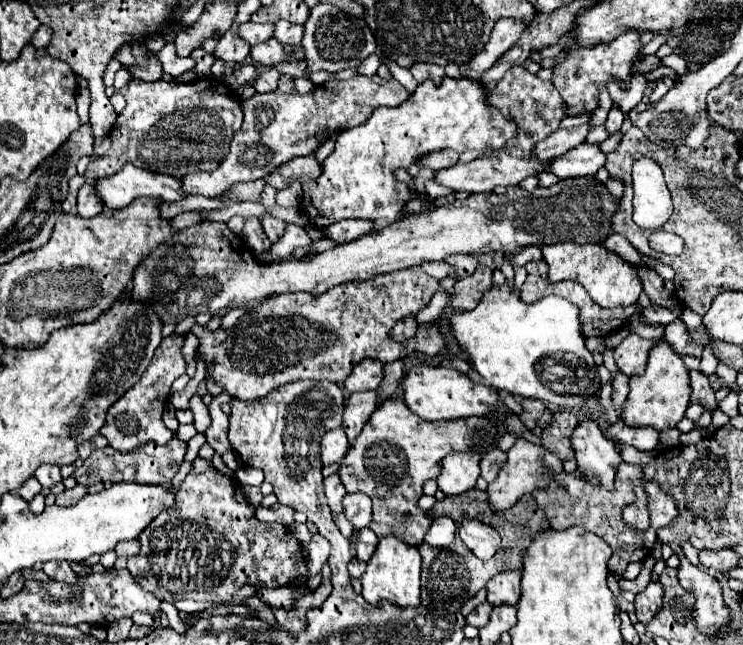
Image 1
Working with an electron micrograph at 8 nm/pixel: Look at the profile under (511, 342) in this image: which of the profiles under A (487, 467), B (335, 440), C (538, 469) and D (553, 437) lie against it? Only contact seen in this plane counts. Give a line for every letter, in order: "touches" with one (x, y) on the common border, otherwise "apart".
A: apart
B: apart
C: apart
D: touches (563, 408)

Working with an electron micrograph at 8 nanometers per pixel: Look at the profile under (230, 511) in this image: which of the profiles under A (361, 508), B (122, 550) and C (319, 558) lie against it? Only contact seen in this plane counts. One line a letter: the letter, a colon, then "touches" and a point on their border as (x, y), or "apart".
A: apart
B: touches (138, 549)
C: touches (306, 563)

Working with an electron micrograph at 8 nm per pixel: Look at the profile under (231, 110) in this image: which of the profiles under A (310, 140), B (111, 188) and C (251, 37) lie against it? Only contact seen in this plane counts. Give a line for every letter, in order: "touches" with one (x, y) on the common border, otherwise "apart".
A: touches (229, 146)
B: touches (142, 168)
C: apart

